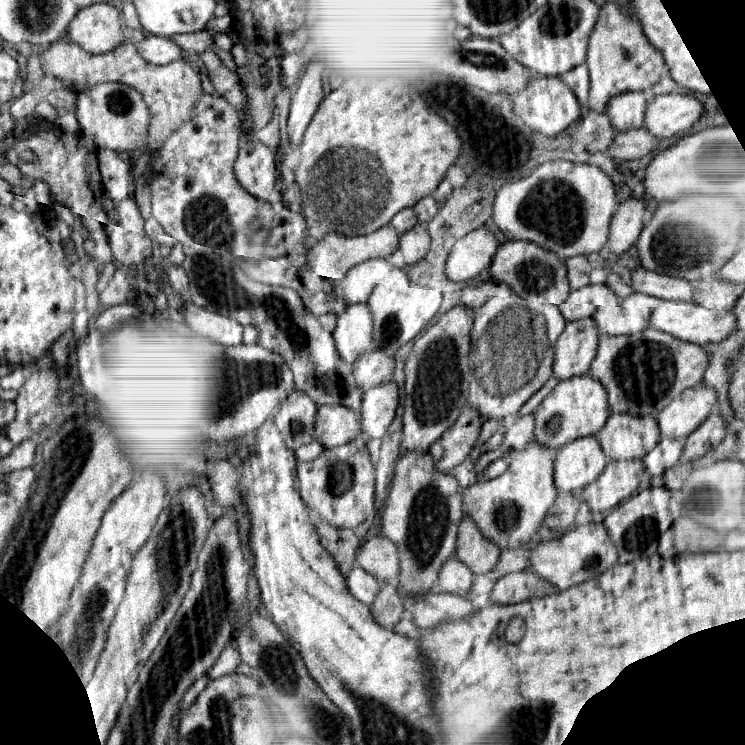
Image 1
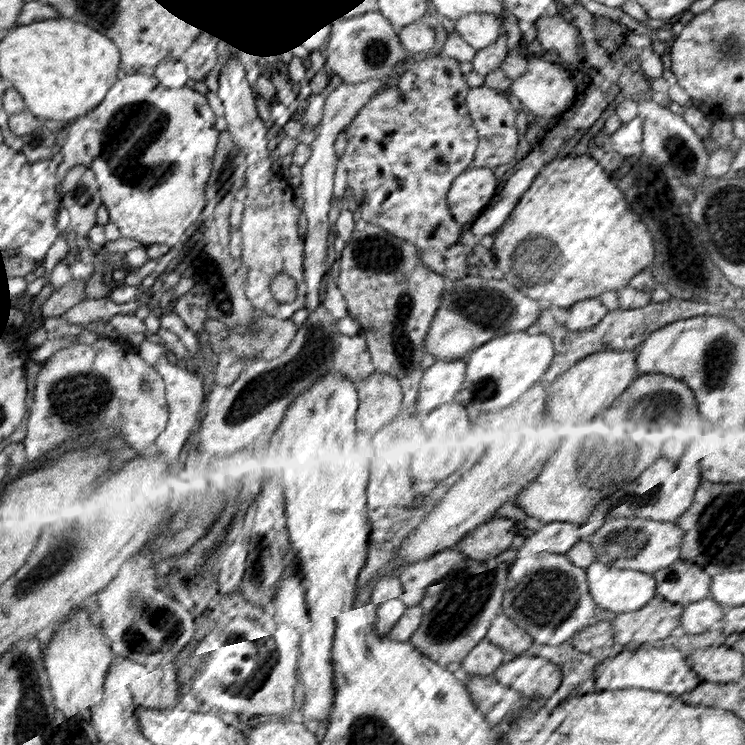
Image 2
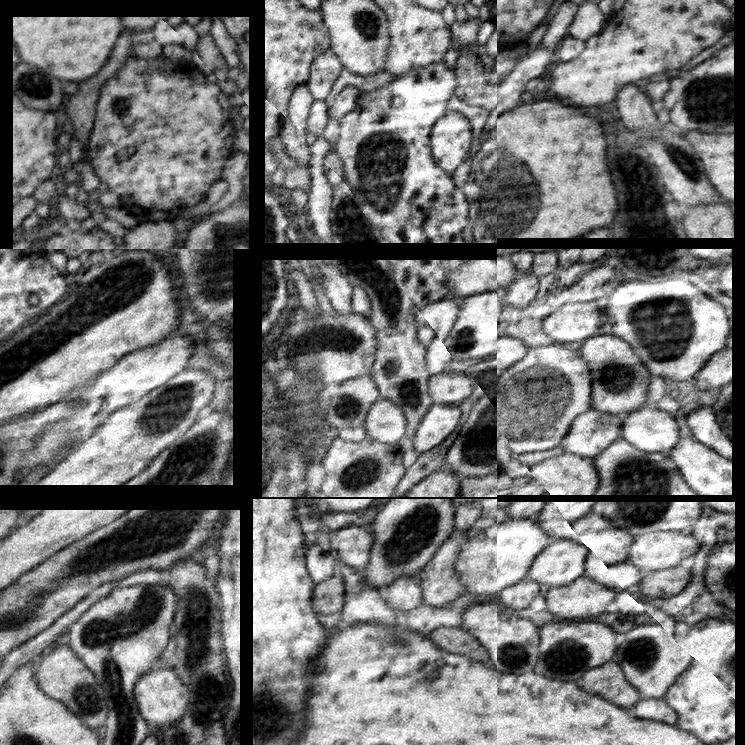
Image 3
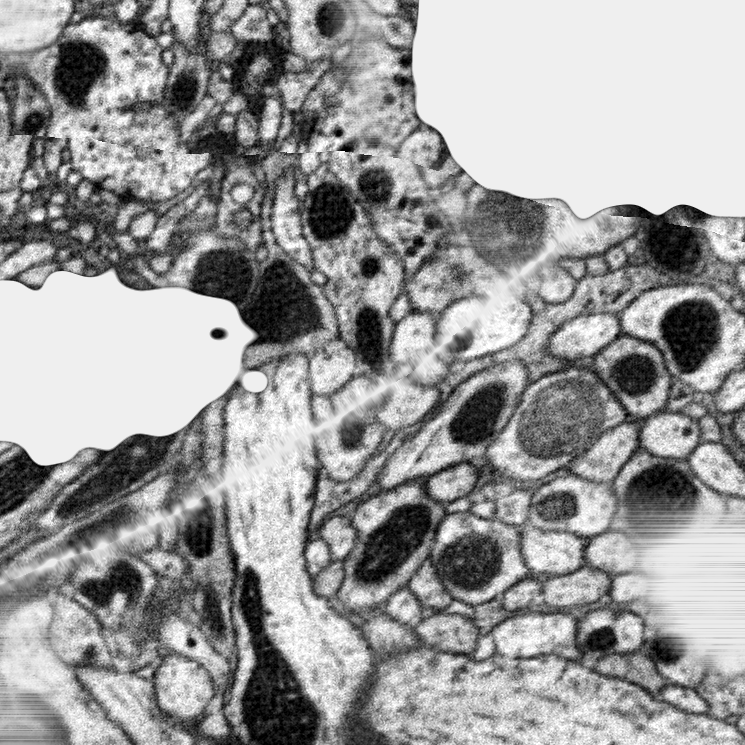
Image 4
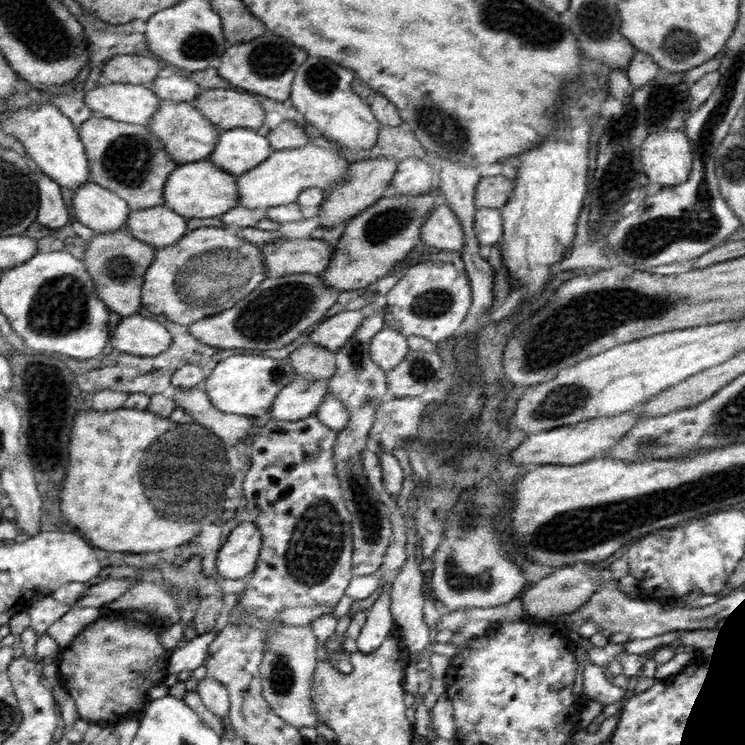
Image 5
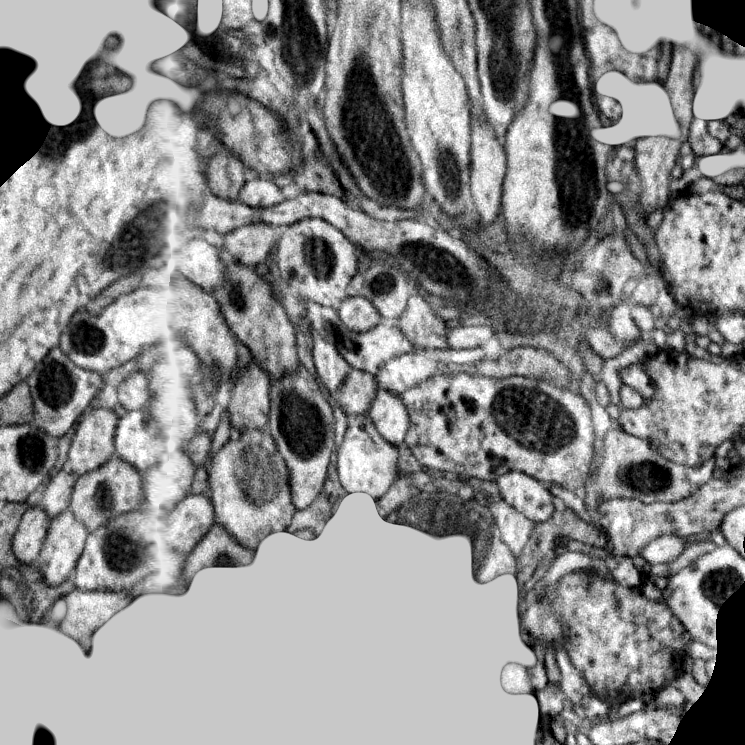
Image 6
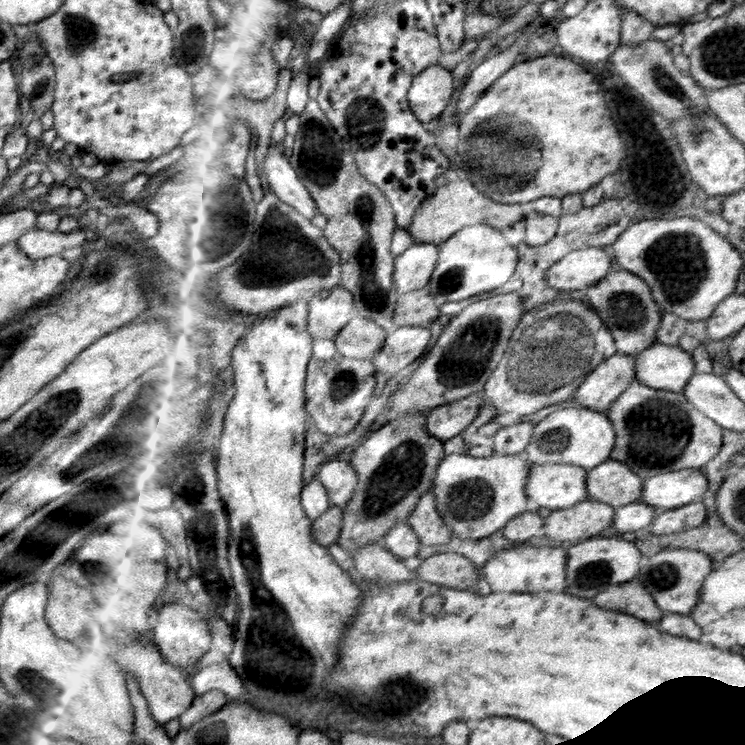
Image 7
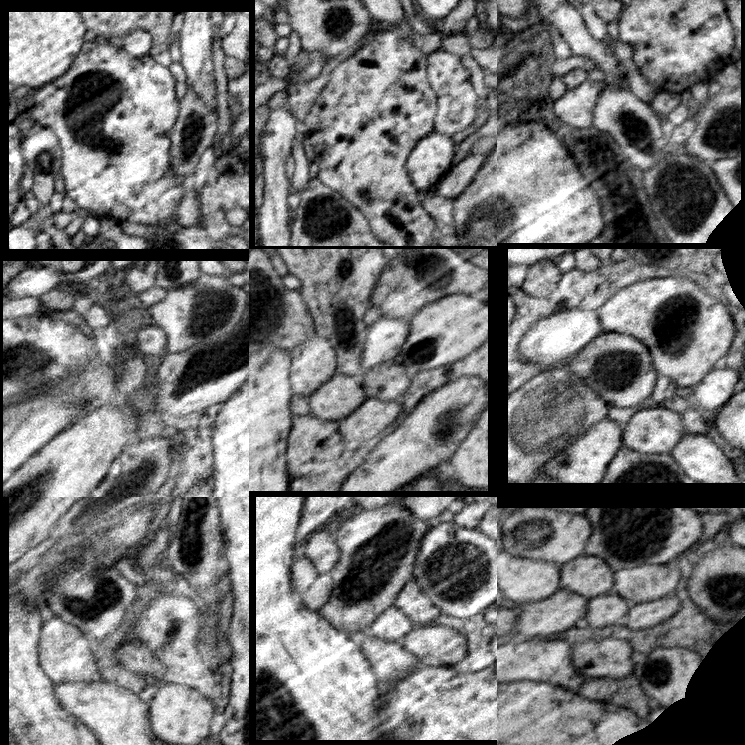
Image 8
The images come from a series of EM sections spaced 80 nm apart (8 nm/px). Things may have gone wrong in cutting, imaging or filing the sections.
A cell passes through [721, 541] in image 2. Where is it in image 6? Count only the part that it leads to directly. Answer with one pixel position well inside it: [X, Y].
[115, 557]

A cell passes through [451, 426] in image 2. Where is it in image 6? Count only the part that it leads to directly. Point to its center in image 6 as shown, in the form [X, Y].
[355, 395]

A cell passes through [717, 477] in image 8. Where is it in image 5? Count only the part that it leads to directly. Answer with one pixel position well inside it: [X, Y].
[52, 141]

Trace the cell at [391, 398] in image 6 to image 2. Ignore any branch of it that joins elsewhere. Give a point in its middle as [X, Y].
[443, 381]

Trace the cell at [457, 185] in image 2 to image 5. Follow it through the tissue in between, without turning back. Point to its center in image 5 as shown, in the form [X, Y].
[238, 554]

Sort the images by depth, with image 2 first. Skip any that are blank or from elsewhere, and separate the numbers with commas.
2, 8, 4, 7, 1, 3, 5, 6

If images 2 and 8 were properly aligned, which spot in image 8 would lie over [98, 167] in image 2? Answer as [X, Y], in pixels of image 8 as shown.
[58, 134]

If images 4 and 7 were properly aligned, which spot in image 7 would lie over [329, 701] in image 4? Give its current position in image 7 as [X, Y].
[329, 648]

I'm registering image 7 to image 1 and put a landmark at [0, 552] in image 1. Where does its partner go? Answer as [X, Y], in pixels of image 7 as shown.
[2, 319]

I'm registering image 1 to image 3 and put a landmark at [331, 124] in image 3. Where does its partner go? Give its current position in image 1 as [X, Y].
[146, 213]

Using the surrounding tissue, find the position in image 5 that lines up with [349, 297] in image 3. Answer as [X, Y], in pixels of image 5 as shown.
[387, 480]

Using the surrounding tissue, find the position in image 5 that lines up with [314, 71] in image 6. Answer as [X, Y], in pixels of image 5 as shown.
[615, 258]

